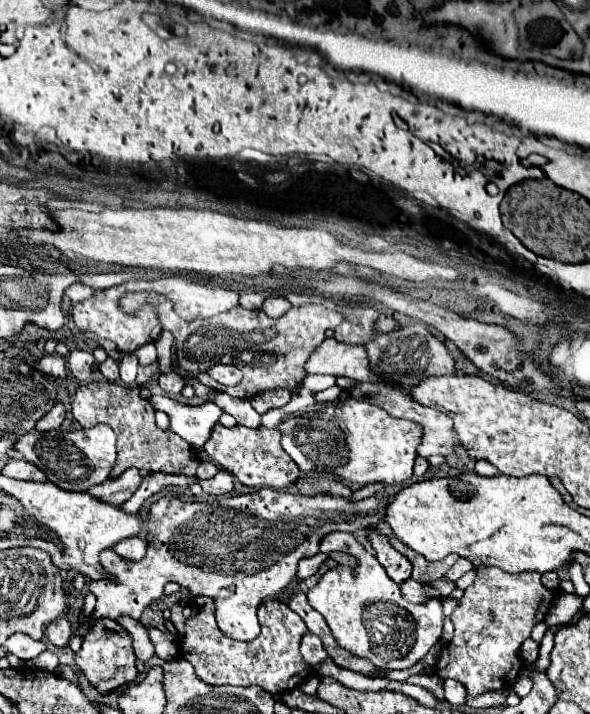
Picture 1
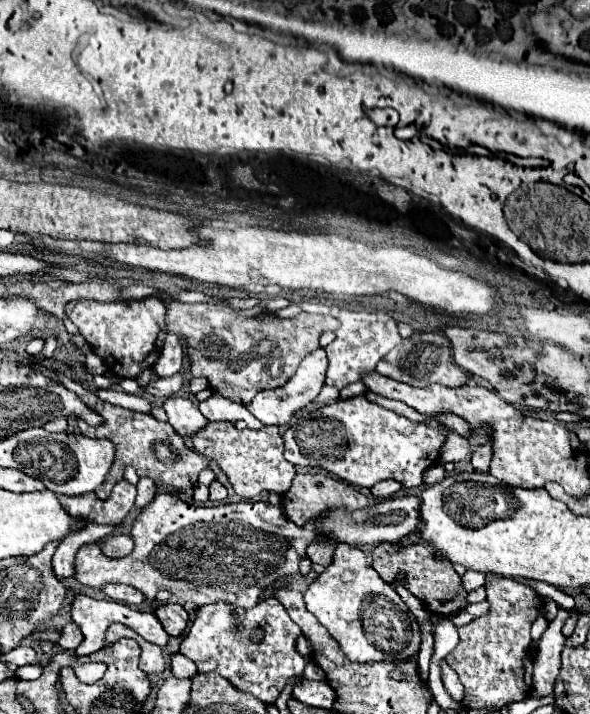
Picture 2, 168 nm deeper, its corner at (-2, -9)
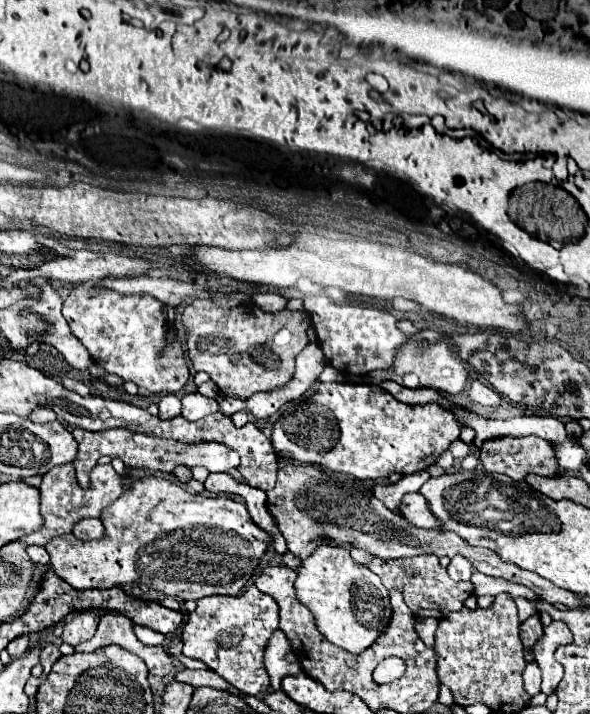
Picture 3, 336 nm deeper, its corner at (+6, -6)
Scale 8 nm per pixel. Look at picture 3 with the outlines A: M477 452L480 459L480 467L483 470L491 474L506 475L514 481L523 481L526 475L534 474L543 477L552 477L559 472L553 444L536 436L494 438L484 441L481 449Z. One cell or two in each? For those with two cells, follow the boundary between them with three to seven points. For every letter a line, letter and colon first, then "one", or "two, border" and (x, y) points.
A: one

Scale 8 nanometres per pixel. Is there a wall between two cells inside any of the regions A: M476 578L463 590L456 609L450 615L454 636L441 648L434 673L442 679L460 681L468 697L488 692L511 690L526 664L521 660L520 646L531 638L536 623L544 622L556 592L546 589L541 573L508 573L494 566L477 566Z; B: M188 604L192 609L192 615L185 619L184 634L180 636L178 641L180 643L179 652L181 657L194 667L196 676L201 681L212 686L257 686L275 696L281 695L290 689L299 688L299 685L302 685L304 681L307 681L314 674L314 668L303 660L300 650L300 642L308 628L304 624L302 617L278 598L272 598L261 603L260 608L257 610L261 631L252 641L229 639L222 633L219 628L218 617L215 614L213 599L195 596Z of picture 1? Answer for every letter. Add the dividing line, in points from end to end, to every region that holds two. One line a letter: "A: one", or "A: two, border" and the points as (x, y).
A: one
B: one

